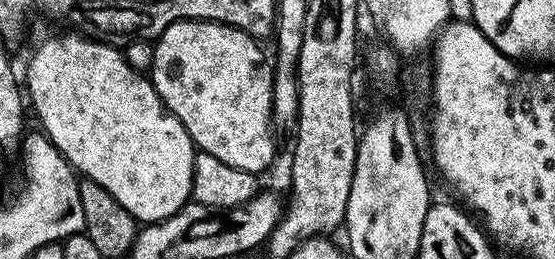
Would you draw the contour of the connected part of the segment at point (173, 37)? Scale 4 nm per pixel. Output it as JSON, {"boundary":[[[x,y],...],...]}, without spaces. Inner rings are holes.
{"boundary":[[[178,21],[173,23],[173,27],[169,27],[169,31],[165,31],[154,42],[155,54],[153,55],[153,63],[149,70],[149,80],[154,85],[157,95],[163,100],[168,111],[185,127],[185,131],[189,131],[192,141],[202,152],[213,155],[217,159],[221,159],[221,163],[229,163],[229,167],[237,167],[241,171],[249,171],[256,175],[262,174],[262,169],[267,169],[271,165],[271,160],[275,157],[275,141],[271,138],[273,134],[273,126],[271,124],[271,83],[273,80],[273,69],[263,58],[263,53],[259,50],[260,42],[256,38],[251,37],[247,33],[243,33],[240,29],[235,29],[231,25],[219,25],[216,21]]]}

